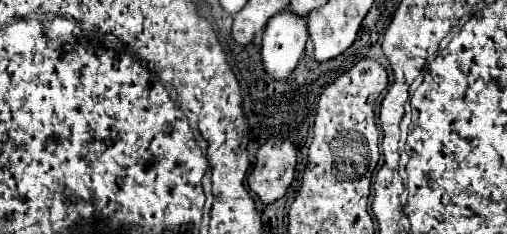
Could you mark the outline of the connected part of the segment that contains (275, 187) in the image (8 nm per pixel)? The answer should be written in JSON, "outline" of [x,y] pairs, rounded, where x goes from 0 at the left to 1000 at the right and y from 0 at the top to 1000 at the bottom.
{"outline":[[[536,581],[505,650],[505,701],[489,752],[489,803],[521,863],[544,863],[580,769],[584,624],[572,590]]]}

